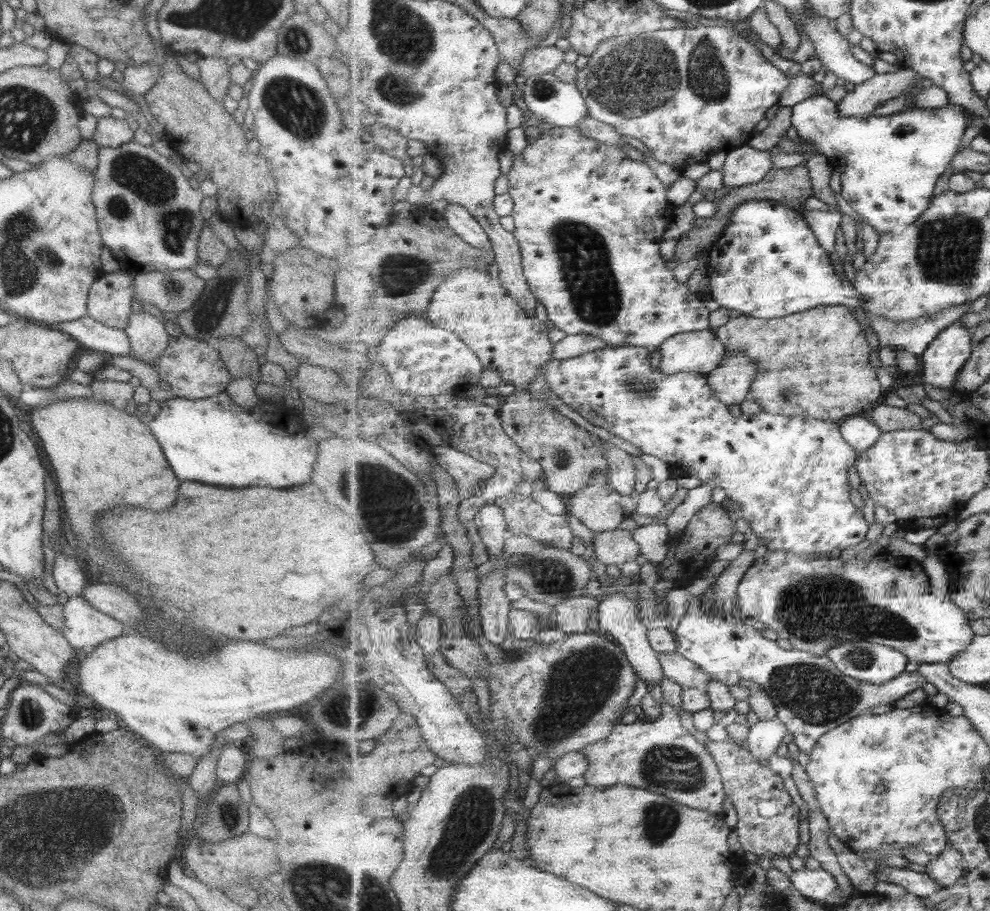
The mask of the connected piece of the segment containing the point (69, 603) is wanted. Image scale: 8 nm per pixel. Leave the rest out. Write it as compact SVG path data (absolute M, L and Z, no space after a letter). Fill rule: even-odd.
M81 595L69 597L63 602L63 615L66 621L62 634L79 652L88 653L124 632L122 622L96 610Z

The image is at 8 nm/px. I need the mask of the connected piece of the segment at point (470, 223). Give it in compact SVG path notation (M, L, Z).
M449 204L444 213L451 228L464 238L470 245L482 250L494 250L494 244L489 233L482 227L482 224L461 205Z

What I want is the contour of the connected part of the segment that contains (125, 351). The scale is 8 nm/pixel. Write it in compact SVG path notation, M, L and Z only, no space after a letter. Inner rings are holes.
M90 315L68 322L56 322L56 324L44 322L42 326L68 334L80 346L91 351L108 353L112 356L132 356L125 330L105 326Z

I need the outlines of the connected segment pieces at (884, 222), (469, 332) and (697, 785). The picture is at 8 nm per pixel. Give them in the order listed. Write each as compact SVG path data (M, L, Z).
M826 94L794 107L799 138L818 144L820 152L841 171L843 197L880 235L902 232L933 206L936 186L961 151L970 119L965 106L949 102L937 109L912 108L894 116L840 115L840 103Z
M464 268L452 274L432 296L426 318L441 328L456 332L479 354L485 368L500 371L504 380L509 380L520 390L530 389L530 384L540 376L542 368L554 359L556 345L550 340L553 325L528 315L520 301L504 286L502 279L492 278L489 272Z
M663 698L662 717L654 722L636 721L632 724L619 722L614 726L614 732L606 741L598 742L596 745L587 747L584 754L590 759L590 768L585 777L588 785L596 788L613 787L616 785L630 785L664 794L674 800L702 811L713 814L724 814L726 804L726 783L722 776L721 767L717 759L713 757L706 745L700 744L682 724L682 718Z

